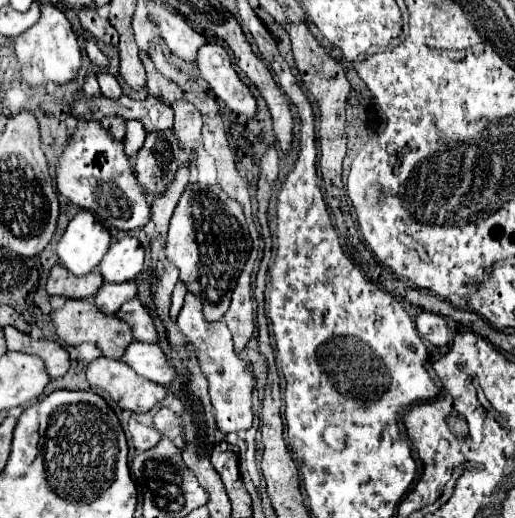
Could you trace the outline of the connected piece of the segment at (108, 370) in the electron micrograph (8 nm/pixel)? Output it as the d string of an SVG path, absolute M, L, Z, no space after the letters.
M99 357L87 365L87 381L109 393L121 407L133 413L147 413L155 403L163 401L169 389L149 379L141 379L127 363Z

